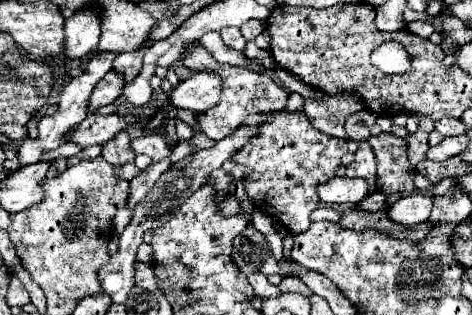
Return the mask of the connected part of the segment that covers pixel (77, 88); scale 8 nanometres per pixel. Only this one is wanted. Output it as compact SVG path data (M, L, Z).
M101 51L97 57L93 57L93 59L89 61L89 65L87 65L87 69L83 71L83 75L73 77L73 79L65 85L55 115L45 115L45 117L41 117L37 139L27 137L27 139L23 139L23 143L19 145L19 149L17 149L17 159L19 159L21 167L23 167L23 165L29 165L29 163L39 163L45 153L49 153L49 151L53 151L53 149L57 149L57 147L61 147L63 143L69 141L69 133L87 117L87 113L89 113L89 107L87 107L89 95L91 95L95 83L97 83L99 79L103 79L103 75L111 69L113 57L115 57L115 53L103 53L103 51Z

